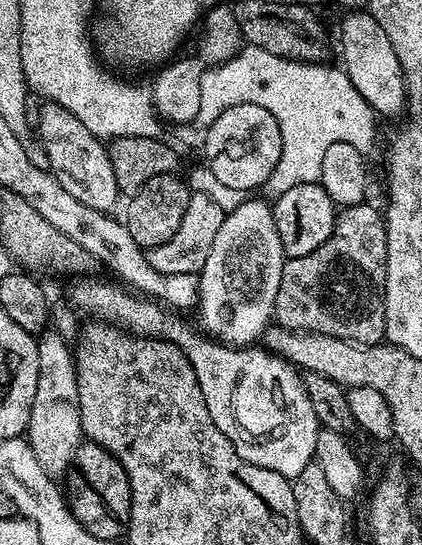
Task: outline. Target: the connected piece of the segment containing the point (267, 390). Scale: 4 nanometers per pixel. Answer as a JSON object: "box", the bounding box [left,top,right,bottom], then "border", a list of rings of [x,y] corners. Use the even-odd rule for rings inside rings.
{"box":[71,275,319,479],"border":[[[89,275],[76,280],[79,282],[71,289],[72,303],[87,317],[116,324],[134,336],[158,337],[179,346],[199,379],[215,427],[231,439],[244,461],[279,471],[279,475],[290,479],[308,467],[316,451],[319,410],[311,403],[302,374],[294,366],[264,347],[234,347],[205,335],[200,337],[162,304],[96,277]]]}

